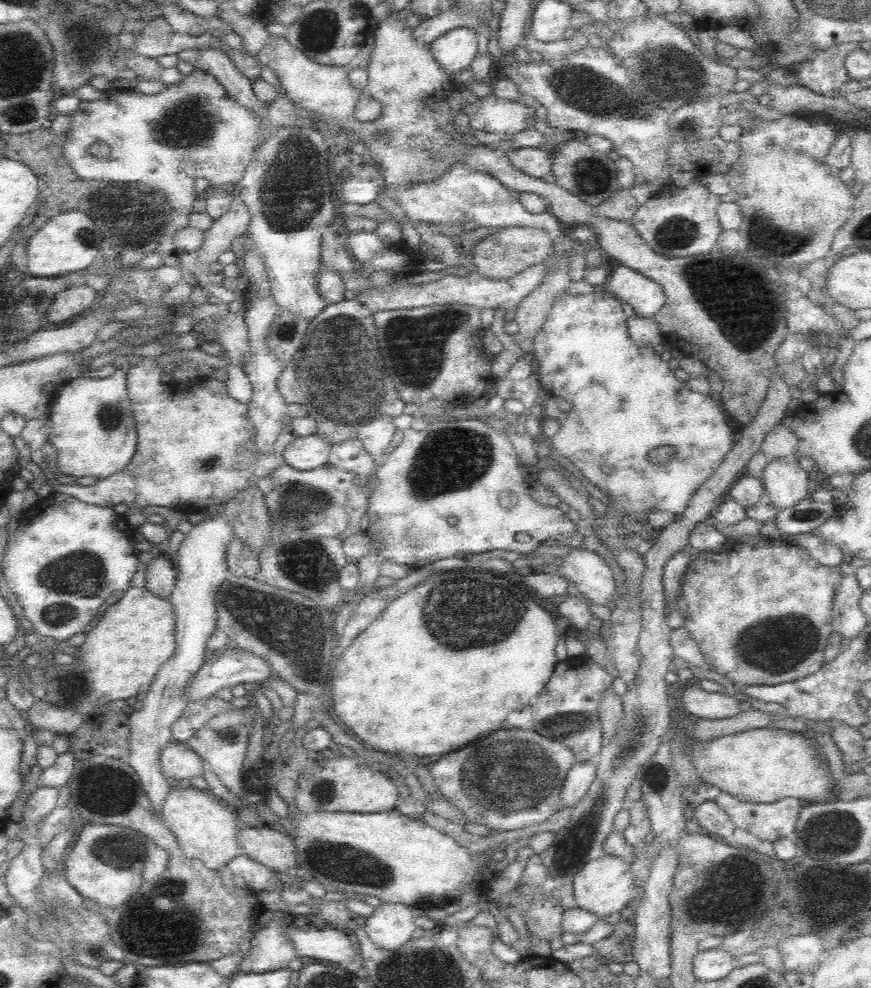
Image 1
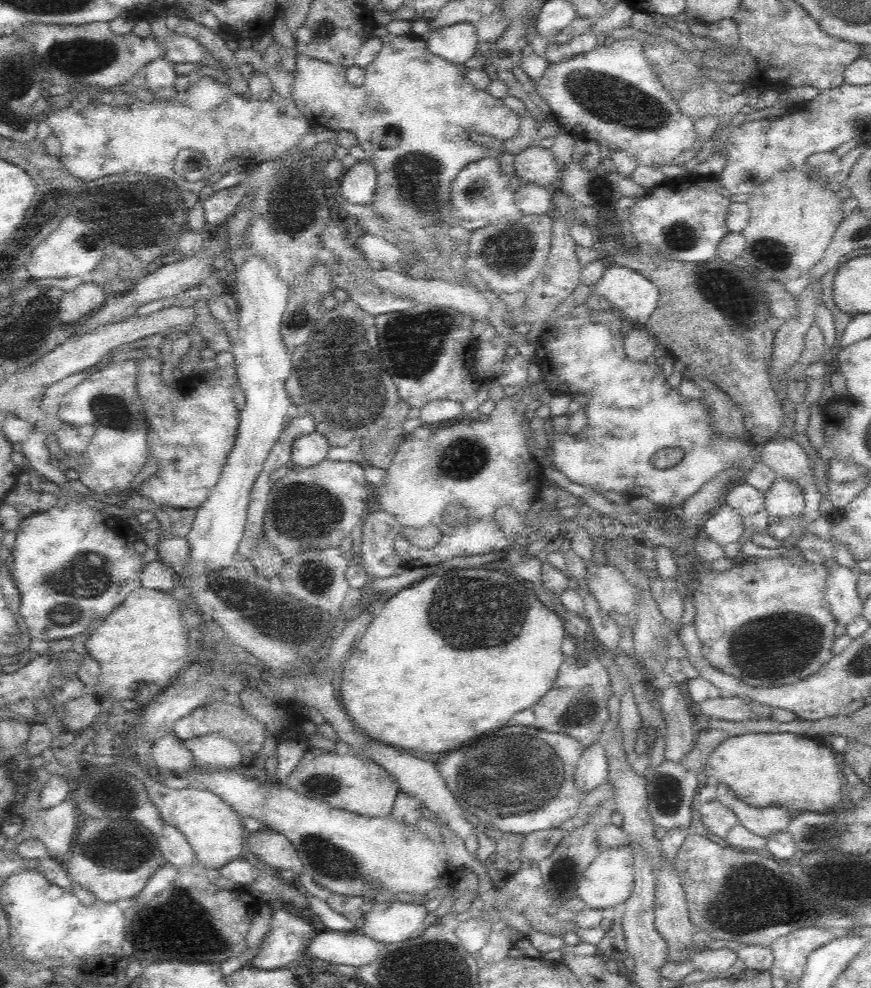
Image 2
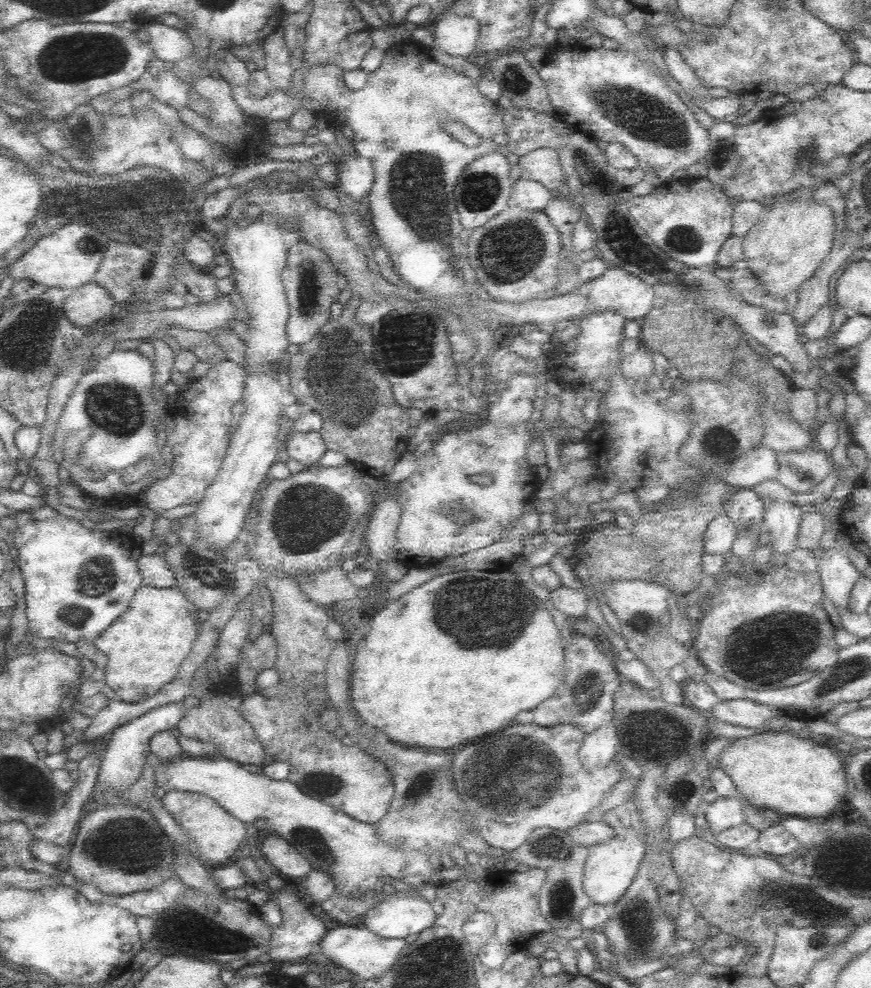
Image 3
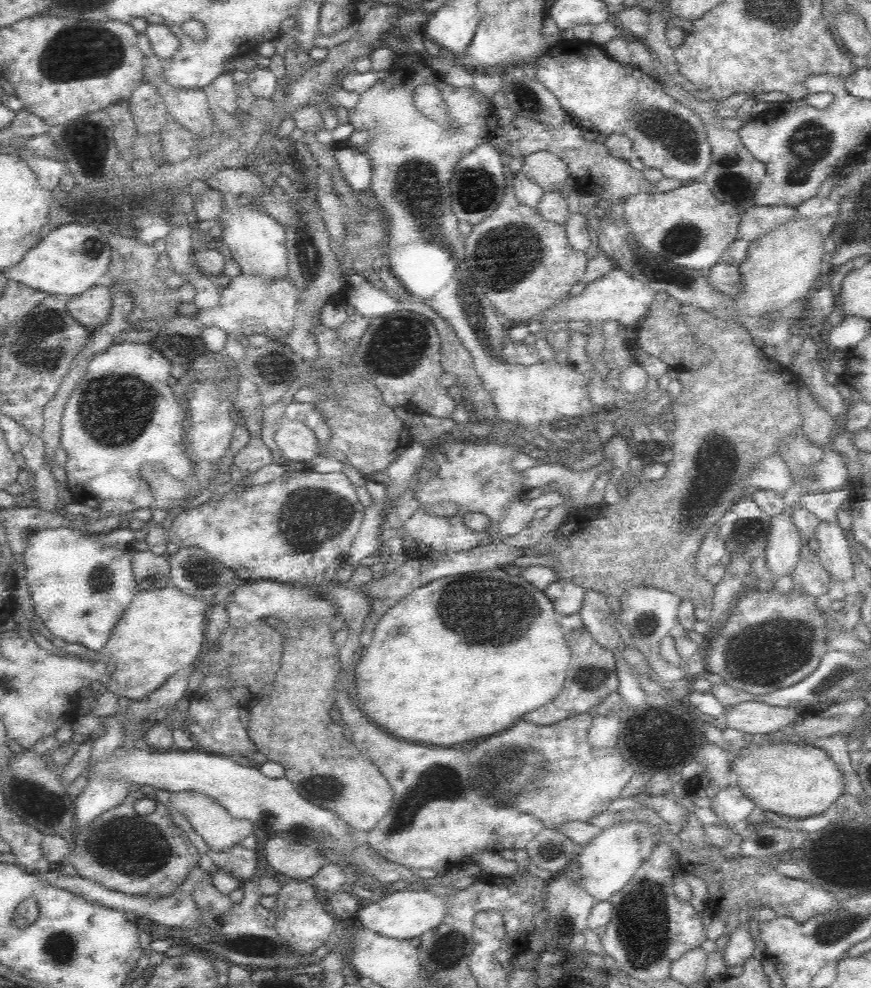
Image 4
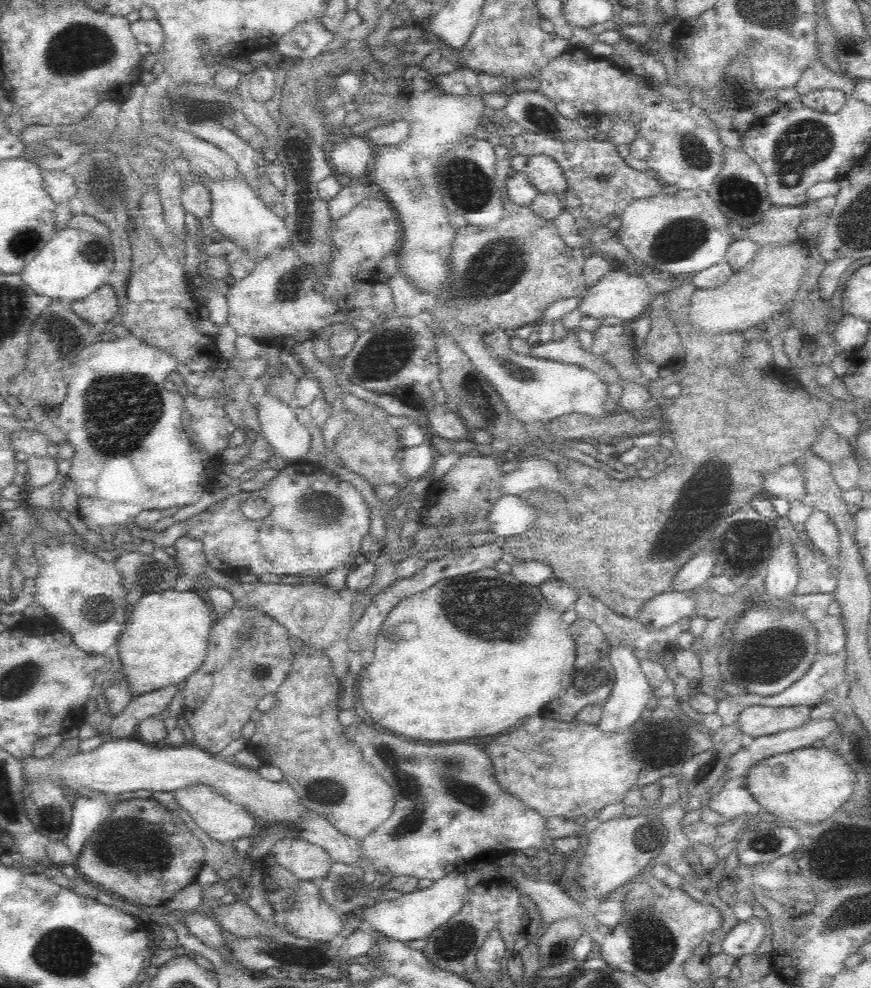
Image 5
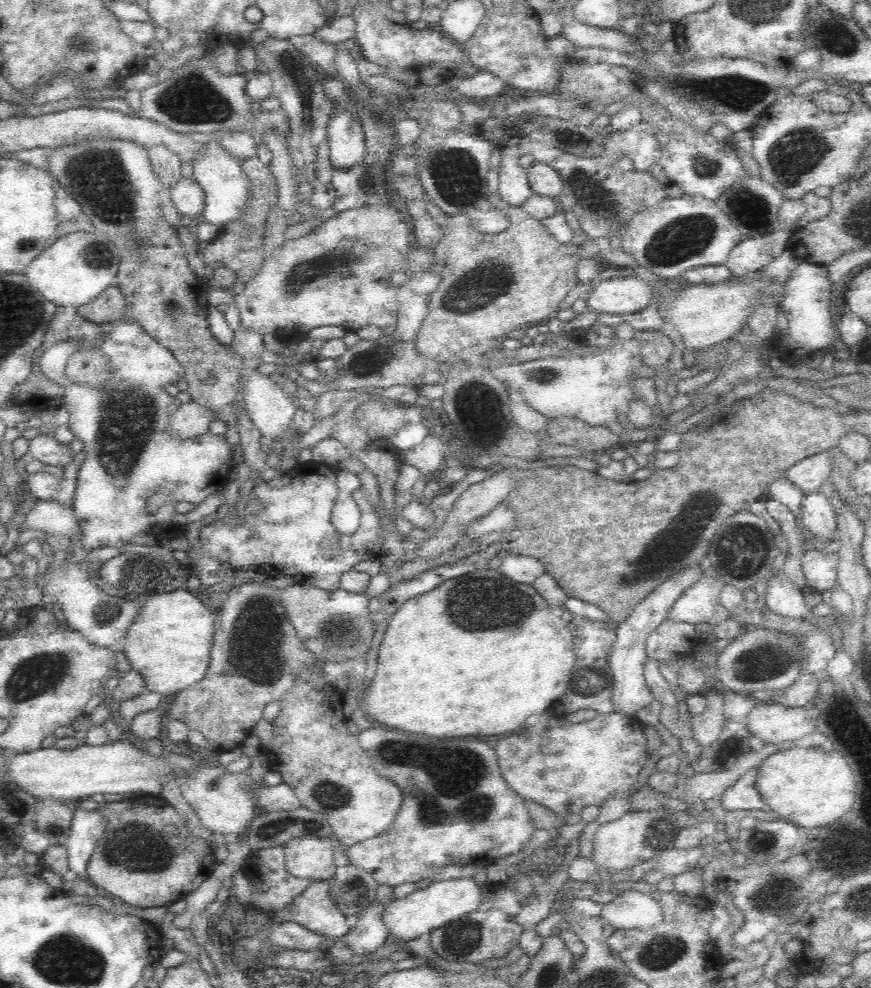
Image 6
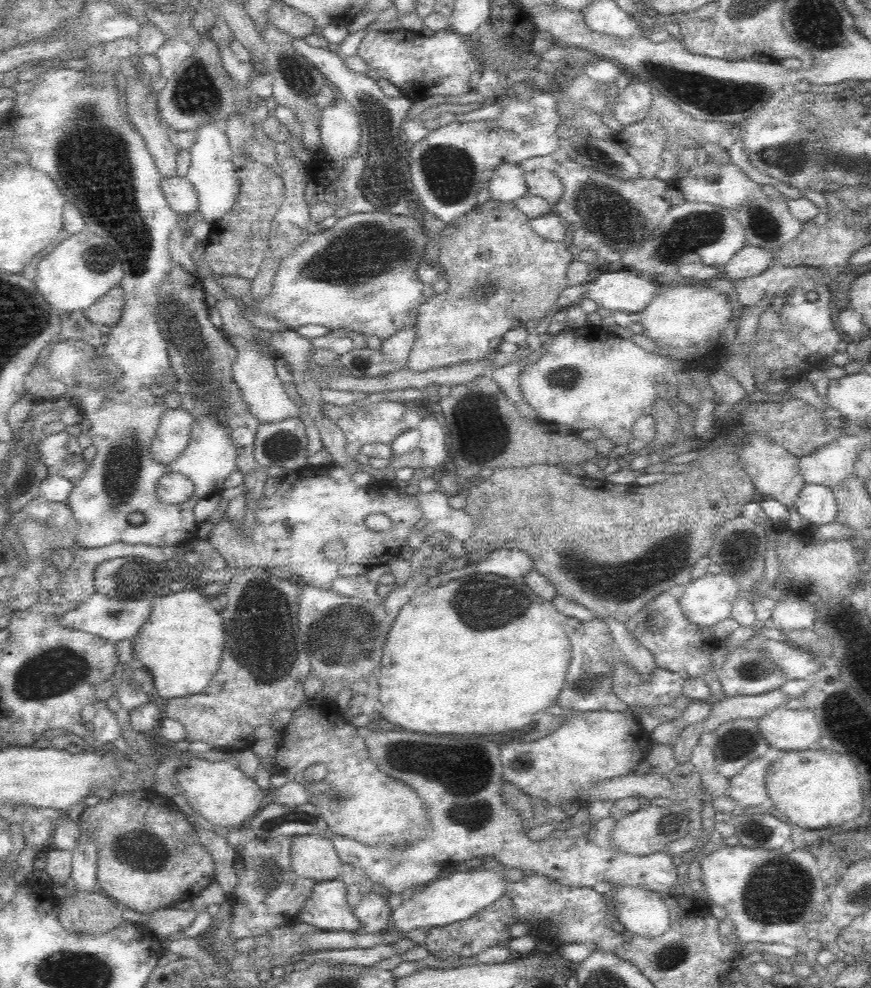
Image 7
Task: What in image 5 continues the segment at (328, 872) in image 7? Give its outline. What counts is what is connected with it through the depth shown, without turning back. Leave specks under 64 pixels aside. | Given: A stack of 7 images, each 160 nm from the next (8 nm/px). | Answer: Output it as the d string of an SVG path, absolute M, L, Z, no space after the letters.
M296 838L276 840L264 859L286 868L298 881L323 880L333 864L324 848Z

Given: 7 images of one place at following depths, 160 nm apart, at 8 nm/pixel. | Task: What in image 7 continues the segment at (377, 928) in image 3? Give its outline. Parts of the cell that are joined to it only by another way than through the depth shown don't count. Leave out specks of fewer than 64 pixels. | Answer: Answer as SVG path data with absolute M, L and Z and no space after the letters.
M488 868L469 869L467 872L454 872L448 878L438 878L425 885L424 890L403 900L402 904L392 911L392 929L396 932L410 932L416 928L428 930L432 927L448 926L478 914L492 902L496 902L506 888L506 878L503 870Z

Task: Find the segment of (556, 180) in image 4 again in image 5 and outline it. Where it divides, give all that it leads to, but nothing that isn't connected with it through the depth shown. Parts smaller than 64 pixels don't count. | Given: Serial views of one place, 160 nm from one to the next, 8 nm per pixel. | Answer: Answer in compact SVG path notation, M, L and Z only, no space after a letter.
M547 154L528 157L523 168L526 178L539 193L560 194L568 190L567 177L555 158Z

